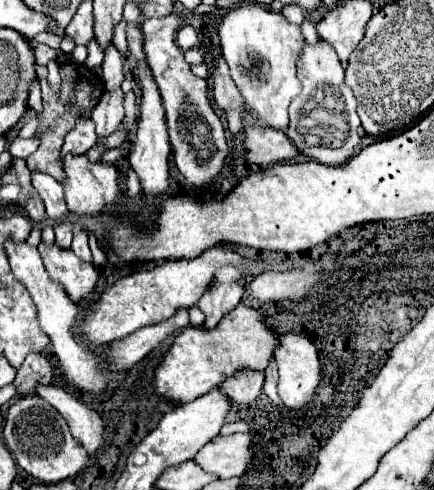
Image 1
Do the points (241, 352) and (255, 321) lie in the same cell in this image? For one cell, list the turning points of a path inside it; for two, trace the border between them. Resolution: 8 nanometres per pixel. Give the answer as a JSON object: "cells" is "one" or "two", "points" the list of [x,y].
{"cells":"one","points":[[254,338]]}

